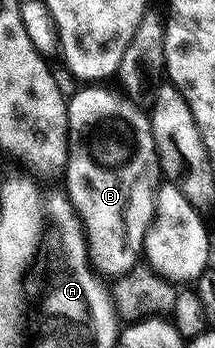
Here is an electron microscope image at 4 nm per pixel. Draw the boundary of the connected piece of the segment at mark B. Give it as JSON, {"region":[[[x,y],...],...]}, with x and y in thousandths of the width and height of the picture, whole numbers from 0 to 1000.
{"region":[[[381,250],[353,273],[316,282],[307,316],[326,431],[298,489],[298,552],[326,569],[363,632],[381,638],[400,724],[437,782],[479,799],[526,802],[619,773],[665,736],[660,690],[679,681],[716,612],[716,497],[726,509],[740,480],[684,316],[526,253],[474,253],[493,250]]]}

